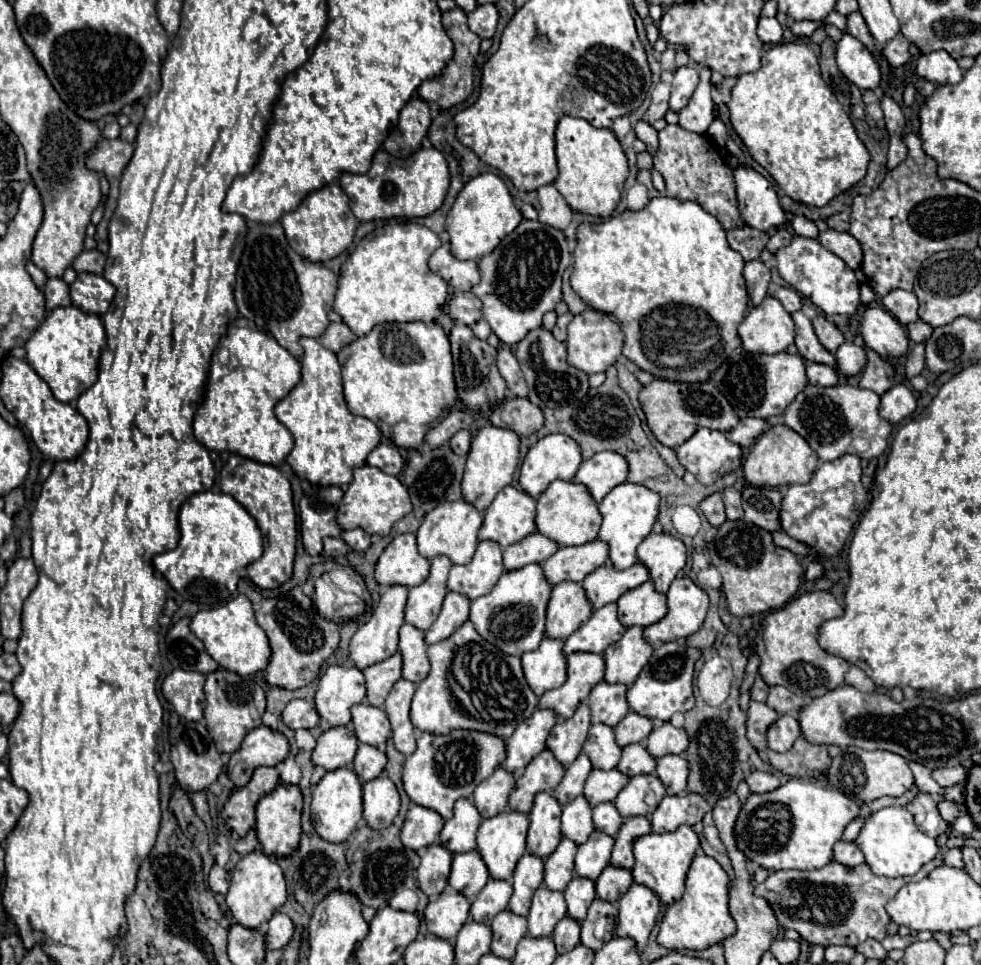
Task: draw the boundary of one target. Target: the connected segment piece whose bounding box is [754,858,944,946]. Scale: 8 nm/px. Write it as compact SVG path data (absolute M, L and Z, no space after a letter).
M935 858L934 864L928 863L918 874L904 878L876 876L866 864L860 864L856 868L846 868L836 862L830 862L824 868L816 868L808 872L778 870L778 872L770 872L770 876L762 884L754 886L754 896L760 896L770 904L782 928L796 930L810 944L856 946L868 938L882 942L886 938L886 926L890 922L890 916L884 910L886 902L890 902L904 884L922 880L934 868L943 864L943 858Z

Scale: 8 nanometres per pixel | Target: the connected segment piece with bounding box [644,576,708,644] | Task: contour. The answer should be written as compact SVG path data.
M686 576L676 578L670 584L666 600L668 614L660 622L644 628L644 640L650 644L688 638L702 626L706 618L708 594Z

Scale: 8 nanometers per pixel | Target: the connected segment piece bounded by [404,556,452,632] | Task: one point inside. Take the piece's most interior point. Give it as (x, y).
(424, 602)

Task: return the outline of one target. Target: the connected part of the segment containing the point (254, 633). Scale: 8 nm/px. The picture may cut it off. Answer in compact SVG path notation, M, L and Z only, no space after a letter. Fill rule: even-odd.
M244 594L234 596L232 600L228 600L220 608L198 612L192 618L190 628L204 642L206 652L226 670L232 670L232 672L236 672L240 676L250 676L250 674L262 672L268 666L268 660L272 656L268 636L256 624L252 604Z

